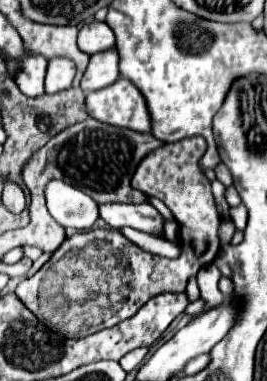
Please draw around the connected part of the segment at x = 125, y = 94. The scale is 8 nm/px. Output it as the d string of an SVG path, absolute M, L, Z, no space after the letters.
M125 78L115 84L87 94L87 112L91 118L137 132L151 130L149 108L137 86Z

